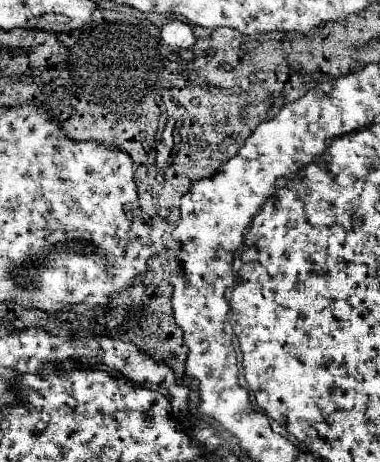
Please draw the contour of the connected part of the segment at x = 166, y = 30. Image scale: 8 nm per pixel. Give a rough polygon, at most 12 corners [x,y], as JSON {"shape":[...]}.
{"shape":[[182,20],[162,26],[166,46],[190,48],[196,42],[192,26]]}

